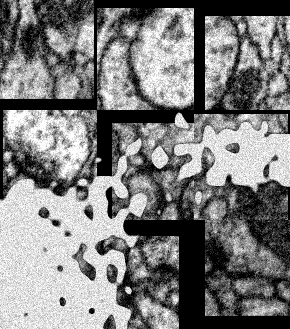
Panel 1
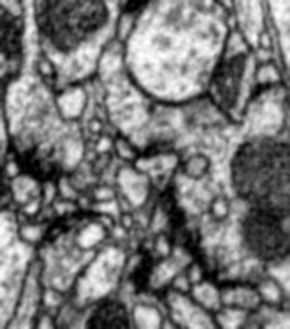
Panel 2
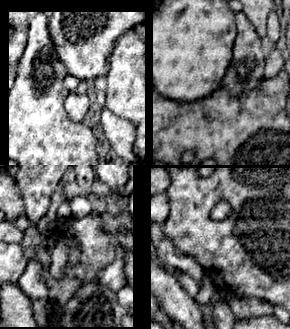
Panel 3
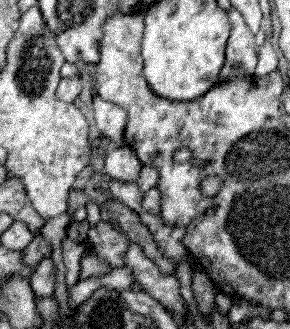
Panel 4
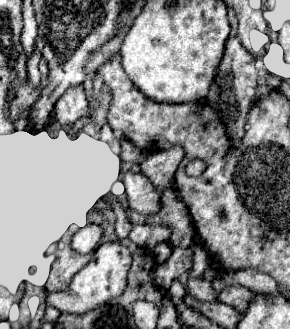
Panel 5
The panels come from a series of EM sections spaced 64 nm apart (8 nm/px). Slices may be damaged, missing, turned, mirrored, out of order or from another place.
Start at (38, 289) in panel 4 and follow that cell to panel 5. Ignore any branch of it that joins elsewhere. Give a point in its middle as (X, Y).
(104, 279)

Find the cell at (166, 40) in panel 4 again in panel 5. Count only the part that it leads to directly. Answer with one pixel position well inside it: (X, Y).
(172, 51)

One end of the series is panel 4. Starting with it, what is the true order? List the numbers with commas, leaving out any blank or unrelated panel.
4, 3, 1, 2, 5

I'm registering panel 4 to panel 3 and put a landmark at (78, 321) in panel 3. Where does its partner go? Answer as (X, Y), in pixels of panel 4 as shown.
(91, 323)

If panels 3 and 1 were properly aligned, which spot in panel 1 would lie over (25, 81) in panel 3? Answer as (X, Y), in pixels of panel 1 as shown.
(13, 58)

